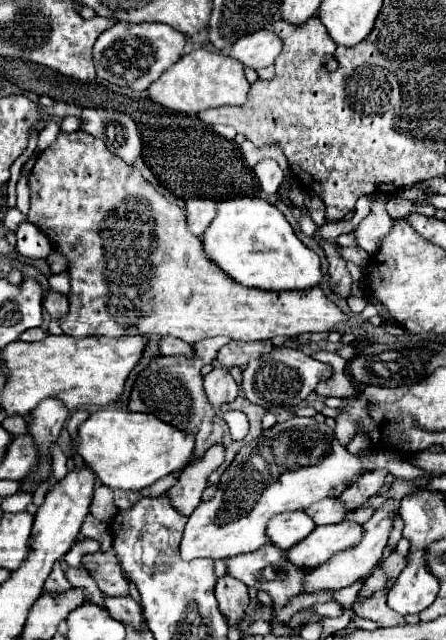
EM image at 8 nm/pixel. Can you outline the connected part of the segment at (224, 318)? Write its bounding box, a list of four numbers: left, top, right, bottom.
[29,130,347,344]

